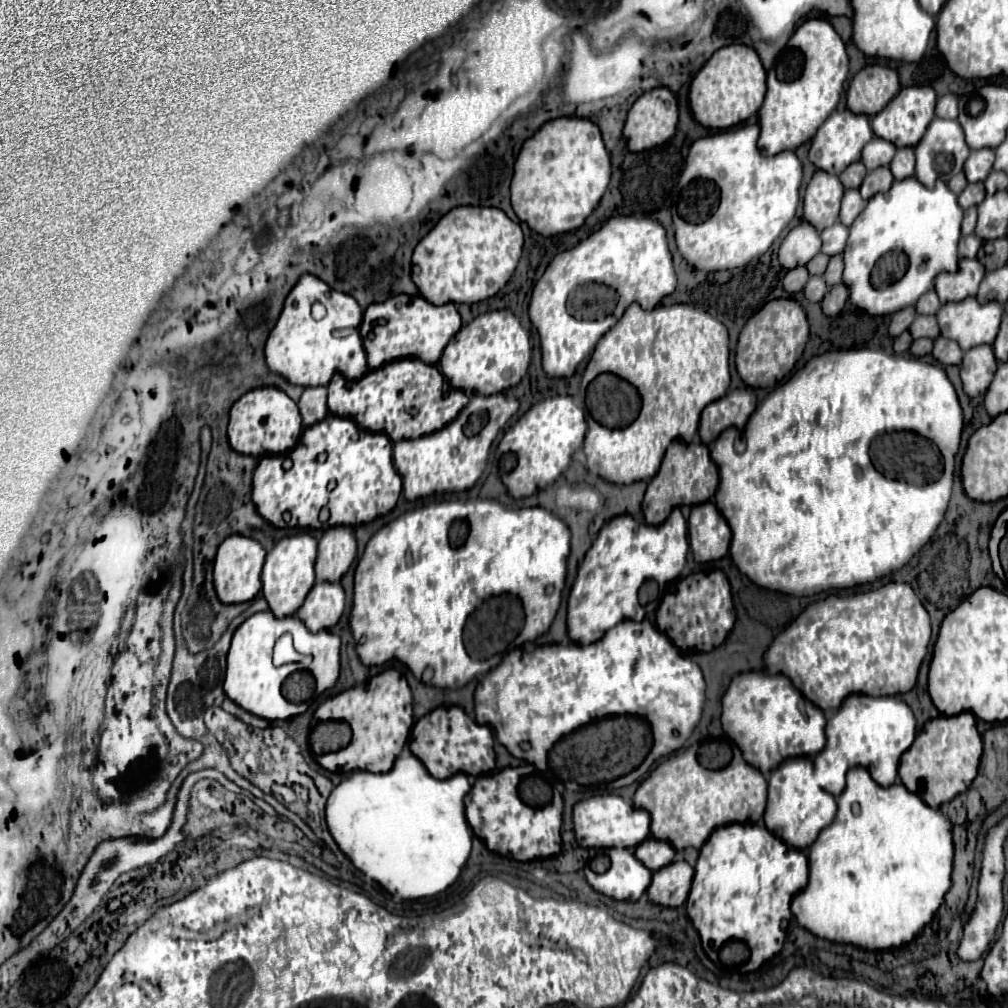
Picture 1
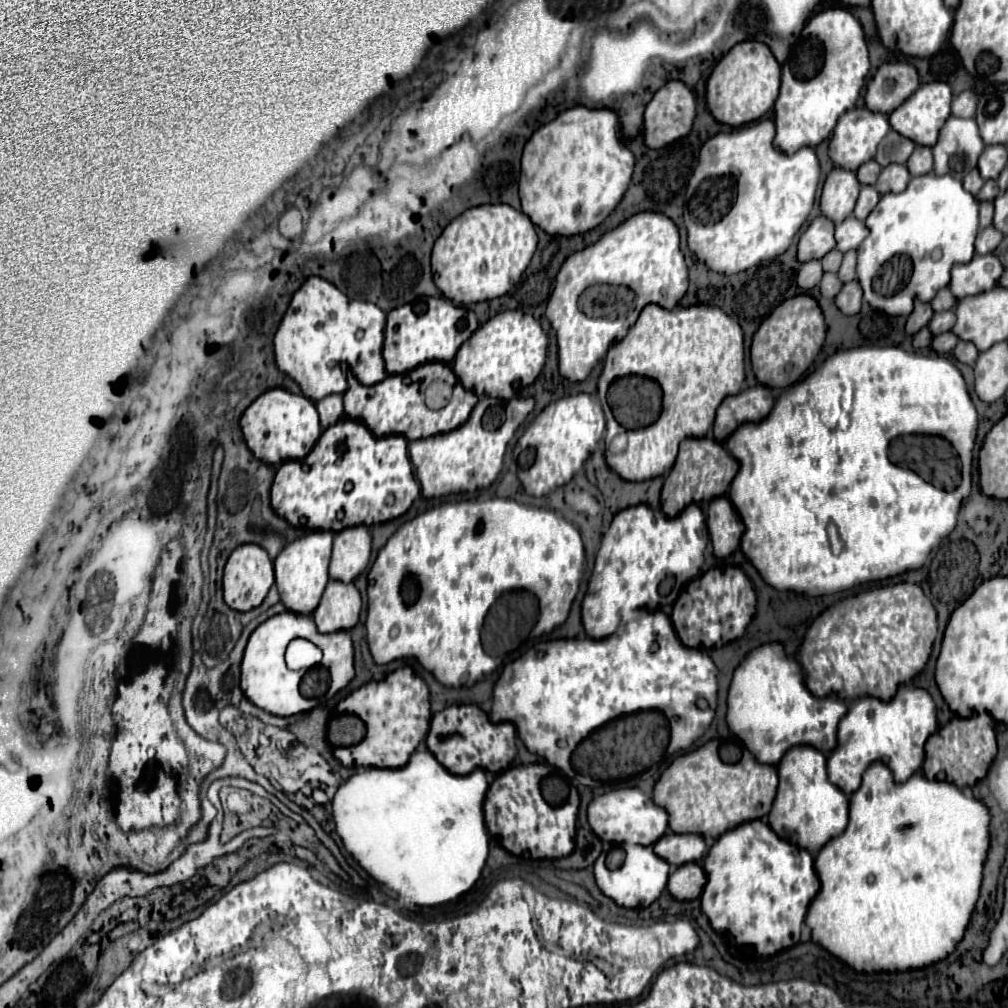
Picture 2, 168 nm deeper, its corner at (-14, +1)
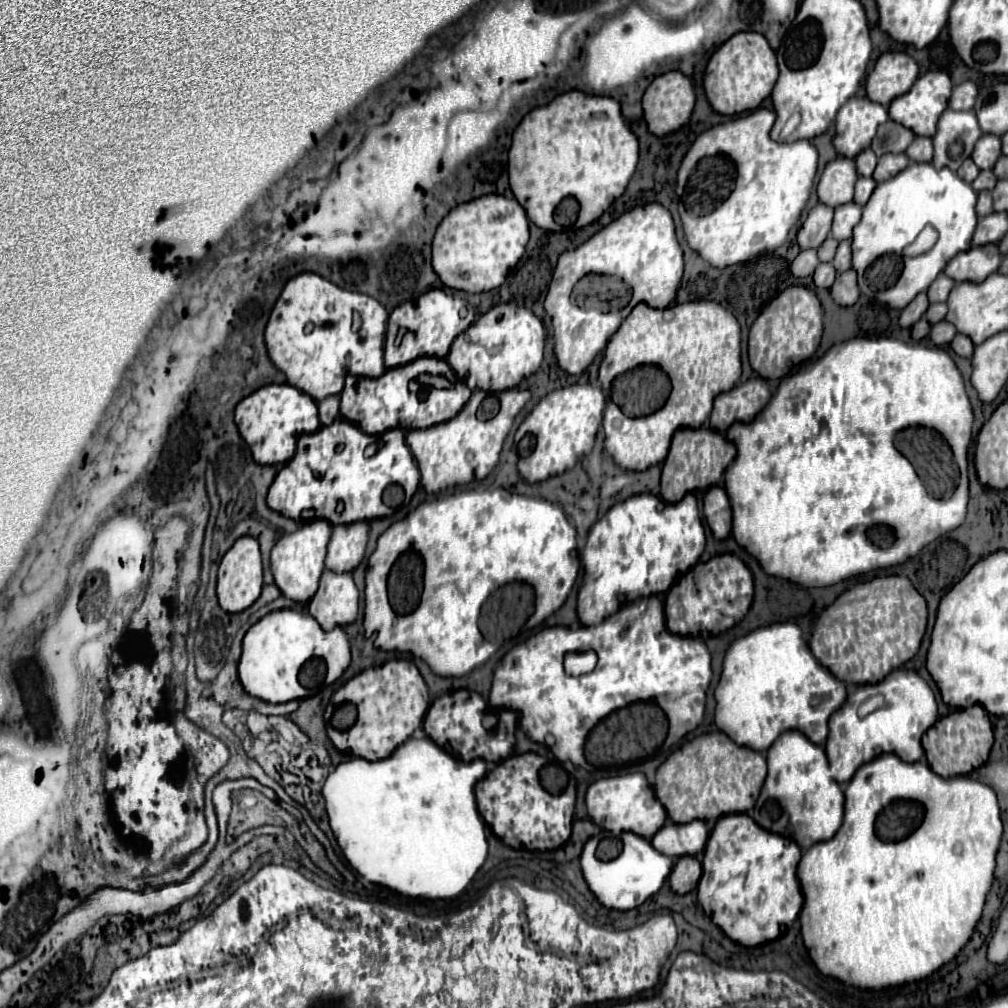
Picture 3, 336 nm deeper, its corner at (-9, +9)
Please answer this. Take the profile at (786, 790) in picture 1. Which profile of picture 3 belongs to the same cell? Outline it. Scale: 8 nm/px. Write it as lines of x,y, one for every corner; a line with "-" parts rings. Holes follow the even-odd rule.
786,730
768,748
766,762
768,776
752,814
756,824
774,834
792,838
802,850
808,850
816,842
830,840
842,824
844,792
830,776
824,748
806,740
798,730

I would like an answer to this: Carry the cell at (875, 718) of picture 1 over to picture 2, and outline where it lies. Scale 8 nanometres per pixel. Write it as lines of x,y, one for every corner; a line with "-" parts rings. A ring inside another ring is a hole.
905,684
889,702
879,698
859,698
839,722
839,742
827,760
829,780
851,796
859,788
861,774
871,762
887,764
897,782
909,780
921,768
923,746
935,728
935,702
923,688

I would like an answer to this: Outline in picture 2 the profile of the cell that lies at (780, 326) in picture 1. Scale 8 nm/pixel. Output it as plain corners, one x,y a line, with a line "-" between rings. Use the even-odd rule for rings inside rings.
801,294
779,304
759,326
751,344
751,366
757,380
769,388
795,384
815,360
825,340
825,320
815,298

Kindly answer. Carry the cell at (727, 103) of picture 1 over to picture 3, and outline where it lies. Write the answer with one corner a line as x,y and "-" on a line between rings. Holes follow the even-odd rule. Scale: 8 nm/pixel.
738,32
724,42
710,58
704,76
704,90
712,108
720,114
740,114
758,108
770,96
778,78
774,50
758,32

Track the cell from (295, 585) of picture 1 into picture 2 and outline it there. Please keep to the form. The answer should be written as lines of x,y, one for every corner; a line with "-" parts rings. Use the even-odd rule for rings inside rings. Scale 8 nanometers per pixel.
323,530
311,532
287,544
275,558
275,582
281,594
281,602
289,612
311,614
317,608
329,580
327,568
331,558
331,542
333,542
333,532
323,532

